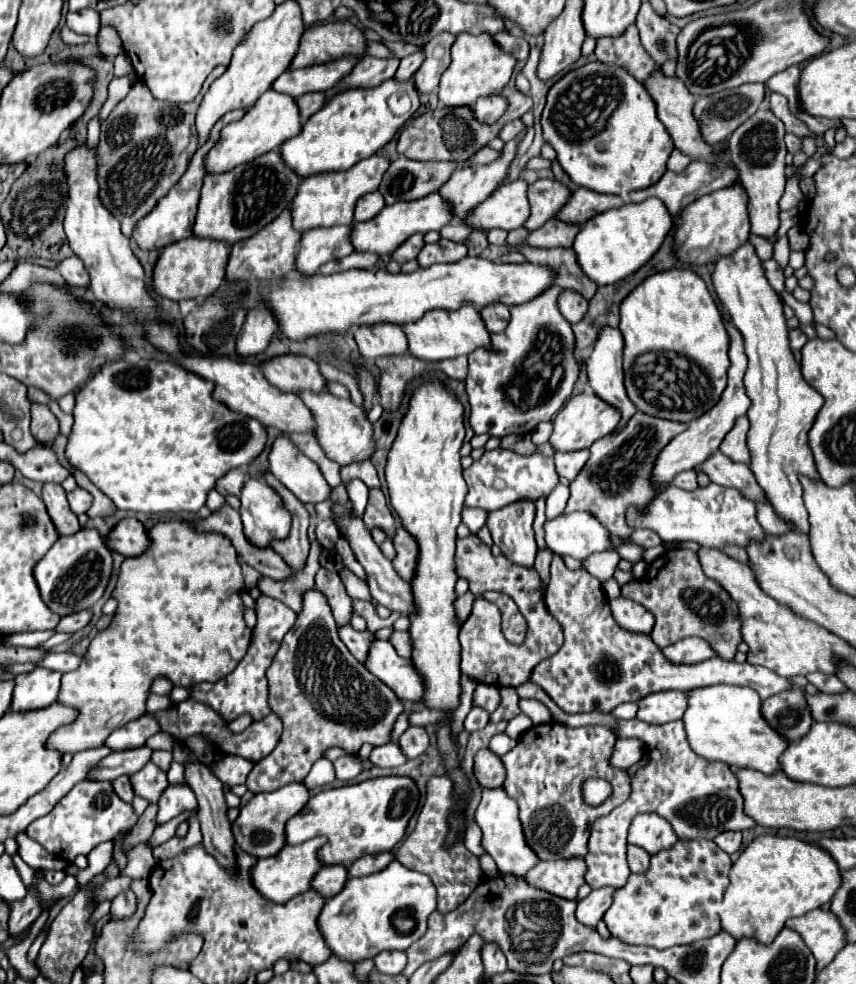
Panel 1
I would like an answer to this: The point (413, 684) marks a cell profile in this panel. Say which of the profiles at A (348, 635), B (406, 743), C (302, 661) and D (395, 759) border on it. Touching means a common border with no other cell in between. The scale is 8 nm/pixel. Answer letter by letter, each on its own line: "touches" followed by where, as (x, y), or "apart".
A: touches (369, 649)
B: apart
C: touches (383, 682)
D: apart

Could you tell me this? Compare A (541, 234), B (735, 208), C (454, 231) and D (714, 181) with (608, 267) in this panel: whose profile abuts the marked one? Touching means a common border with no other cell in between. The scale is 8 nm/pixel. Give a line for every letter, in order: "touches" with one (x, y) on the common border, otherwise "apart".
A: touches (576, 235)
B: touches (672, 223)
C: apart
D: touches (655, 197)

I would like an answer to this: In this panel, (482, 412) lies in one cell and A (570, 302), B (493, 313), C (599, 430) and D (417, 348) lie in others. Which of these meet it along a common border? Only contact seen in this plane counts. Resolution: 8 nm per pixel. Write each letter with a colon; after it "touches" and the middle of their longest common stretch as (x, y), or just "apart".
A: touches (560, 311)
B: touches (506, 325)
C: touches (560, 409)
D: touches (483, 348)

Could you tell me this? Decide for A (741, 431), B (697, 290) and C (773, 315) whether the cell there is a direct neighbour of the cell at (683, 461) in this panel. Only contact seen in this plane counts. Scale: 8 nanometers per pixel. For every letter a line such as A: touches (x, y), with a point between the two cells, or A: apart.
A: touches (729, 430)
B: touches (726, 372)
C: touches (746, 365)

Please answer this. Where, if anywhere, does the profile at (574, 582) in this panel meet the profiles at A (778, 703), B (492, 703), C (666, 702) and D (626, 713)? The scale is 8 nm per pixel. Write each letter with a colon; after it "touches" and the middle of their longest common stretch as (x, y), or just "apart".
A: touches (777, 693)
B: apart
C: touches (661, 692)
D: touches (624, 703)

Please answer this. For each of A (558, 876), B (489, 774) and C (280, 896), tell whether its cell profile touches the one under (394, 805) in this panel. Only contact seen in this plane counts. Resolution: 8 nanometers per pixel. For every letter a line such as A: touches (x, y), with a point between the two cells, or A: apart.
A: apart
B: apart
C: touches (317, 850)

